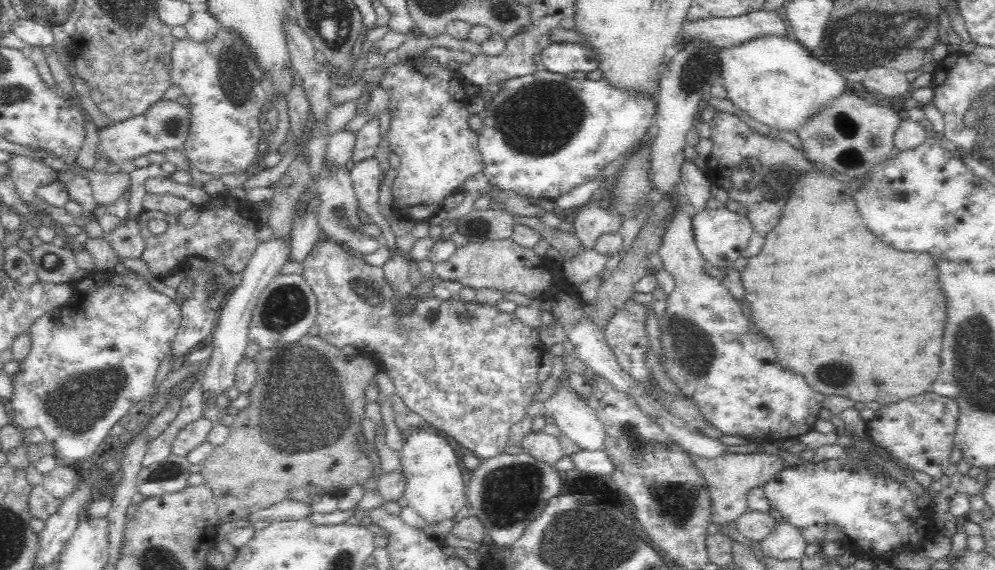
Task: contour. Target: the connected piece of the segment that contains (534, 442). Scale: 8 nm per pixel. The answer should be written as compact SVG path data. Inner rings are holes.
M536 430L528 432L520 444L524 452L528 452L534 458L550 464L555 464L564 457L565 454L561 446L562 442L552 434Z

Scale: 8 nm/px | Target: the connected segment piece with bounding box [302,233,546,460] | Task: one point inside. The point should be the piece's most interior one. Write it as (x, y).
(470, 371)

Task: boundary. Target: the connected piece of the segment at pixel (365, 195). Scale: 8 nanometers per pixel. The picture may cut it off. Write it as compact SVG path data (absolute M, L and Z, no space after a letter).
M376 158L356 164L349 174L359 207L368 214L370 222L378 226L389 250L395 249L395 236L388 226L389 220L384 217L380 209L378 188L381 187L381 171Z

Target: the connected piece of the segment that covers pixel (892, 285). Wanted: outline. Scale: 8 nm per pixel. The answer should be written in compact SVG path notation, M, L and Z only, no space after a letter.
M804 174L794 186L788 202L784 205L778 226L774 227L764 238L762 250L748 258L748 264L741 272L741 282L745 290L745 299L752 310L754 328L762 331L774 344L776 357L780 366L793 374L800 374L804 381L814 390L825 396L836 395L848 398L856 403L878 402L881 406L900 402L906 398L924 394L929 391L930 382L936 380L934 374L940 370L940 344L942 344L942 326L944 326L944 294L940 294L938 274L934 260L928 254L920 252L900 252L890 250L882 240L864 226L860 214L852 204L850 183L840 182L831 176L822 174Z

